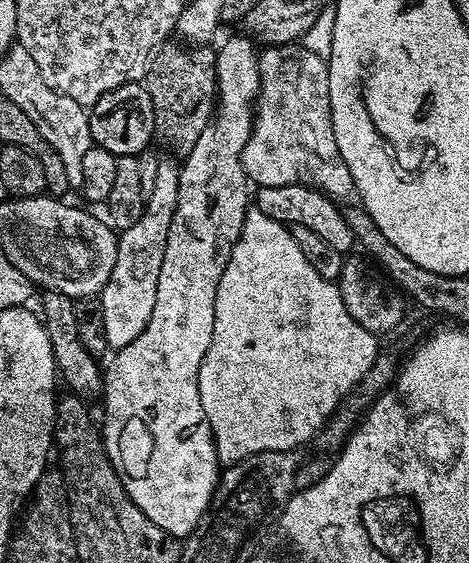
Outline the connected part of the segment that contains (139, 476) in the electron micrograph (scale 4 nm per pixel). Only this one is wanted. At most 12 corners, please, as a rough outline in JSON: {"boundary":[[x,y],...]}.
{"boundary":[[216,48],[151,321],[103,371],[105,452],[188,533],[219,478],[199,365],[239,241],[261,74]]}

